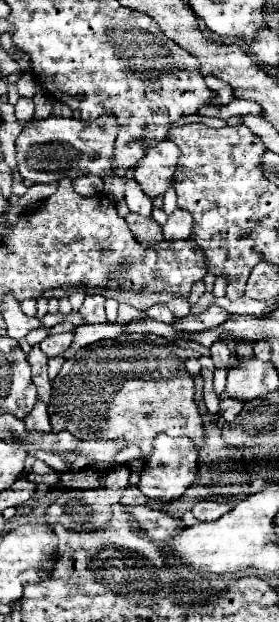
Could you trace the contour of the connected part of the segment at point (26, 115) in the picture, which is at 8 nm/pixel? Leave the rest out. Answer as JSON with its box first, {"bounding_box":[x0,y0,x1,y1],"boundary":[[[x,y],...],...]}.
{"bounding_box":[16,98,34,122],"boundary":[[[20,98],[16,104],[16,118],[18,122],[34,118],[34,102],[30,98]]]}

